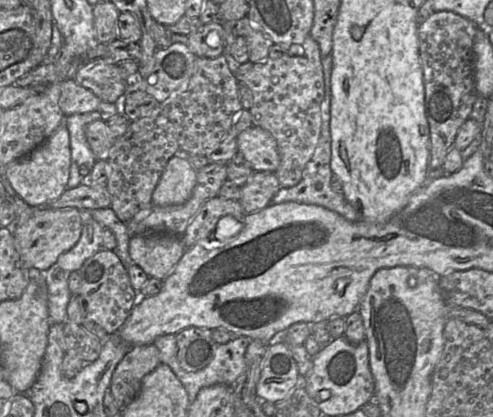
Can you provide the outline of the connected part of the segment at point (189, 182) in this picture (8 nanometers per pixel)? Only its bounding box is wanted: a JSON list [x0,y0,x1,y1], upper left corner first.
[152,151,196,206]

